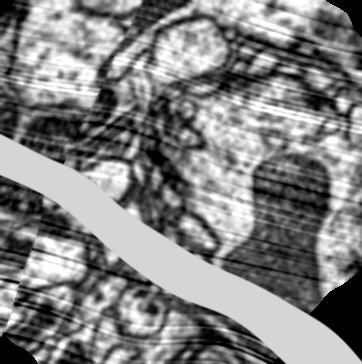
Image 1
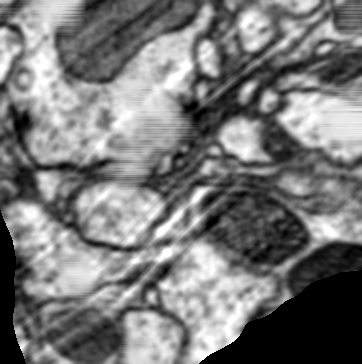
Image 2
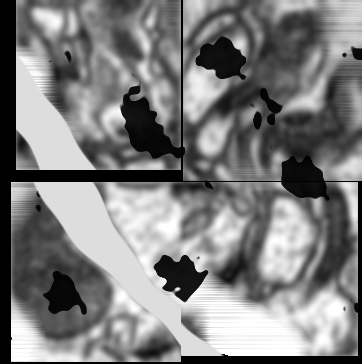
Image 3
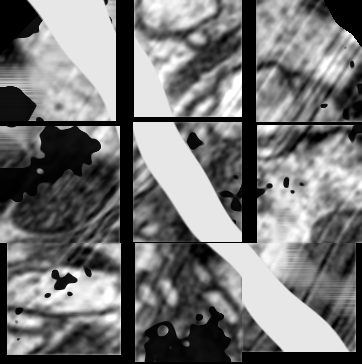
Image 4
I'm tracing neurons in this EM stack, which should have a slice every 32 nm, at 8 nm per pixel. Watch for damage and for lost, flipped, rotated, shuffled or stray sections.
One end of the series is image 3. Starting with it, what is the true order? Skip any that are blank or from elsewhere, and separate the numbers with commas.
3, 1, 4, 2

